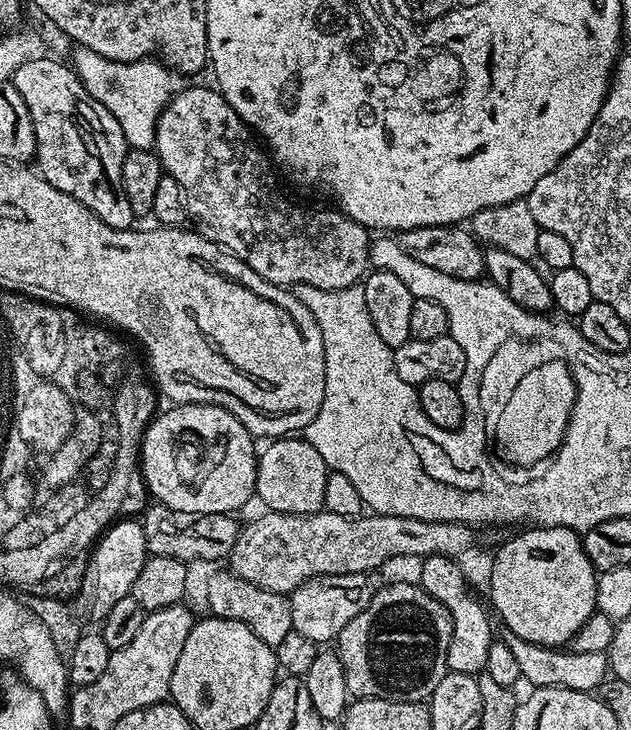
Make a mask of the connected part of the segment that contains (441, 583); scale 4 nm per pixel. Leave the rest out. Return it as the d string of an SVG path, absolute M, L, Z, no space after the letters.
M426 556L419 561L420 577L418 583L426 590L426 594L443 598L444 605L452 616L452 633L450 634L450 650L446 650L446 662L450 672L476 676L484 671L486 658L490 654L490 646L494 642L494 624L488 621L489 609L479 604L471 596L472 588L459 568L457 561L451 556Z

